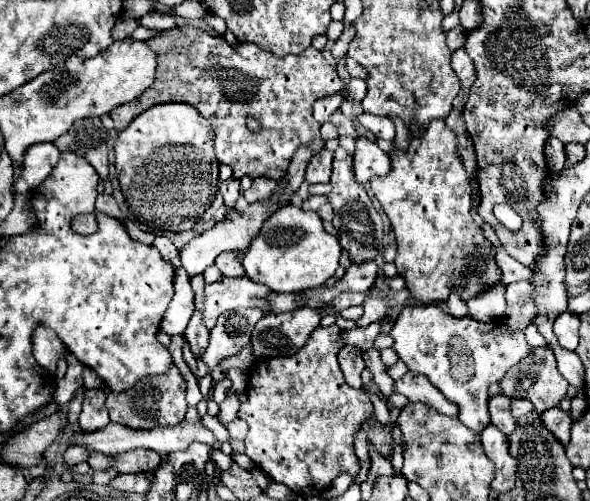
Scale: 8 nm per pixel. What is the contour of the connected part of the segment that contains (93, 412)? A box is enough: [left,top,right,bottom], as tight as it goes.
[80,390,108,434]

